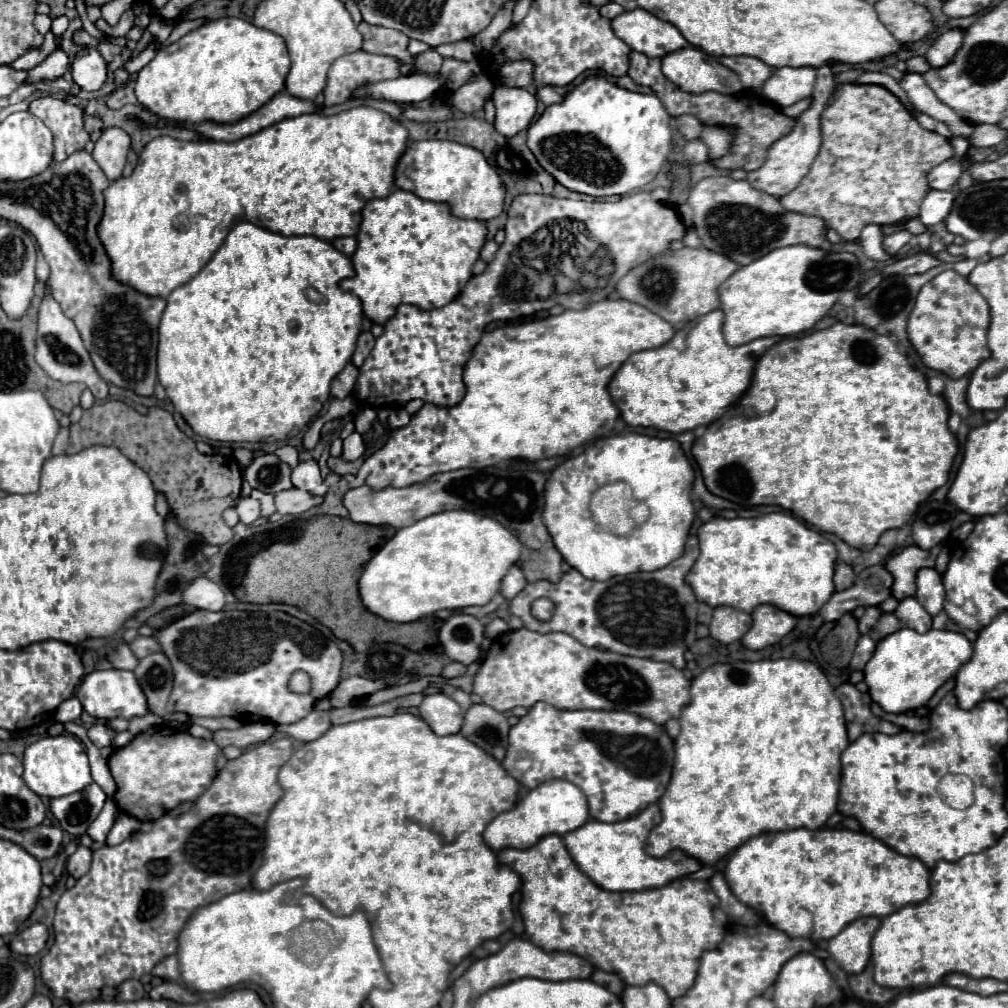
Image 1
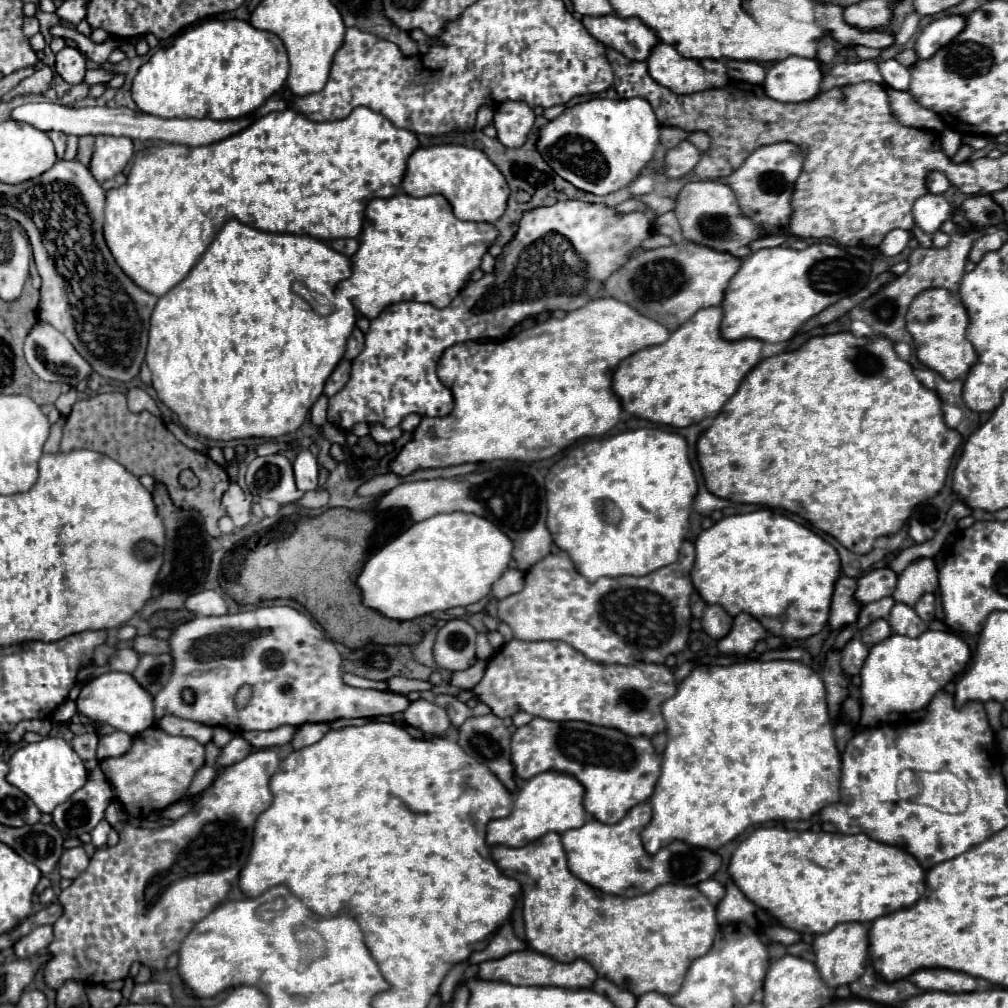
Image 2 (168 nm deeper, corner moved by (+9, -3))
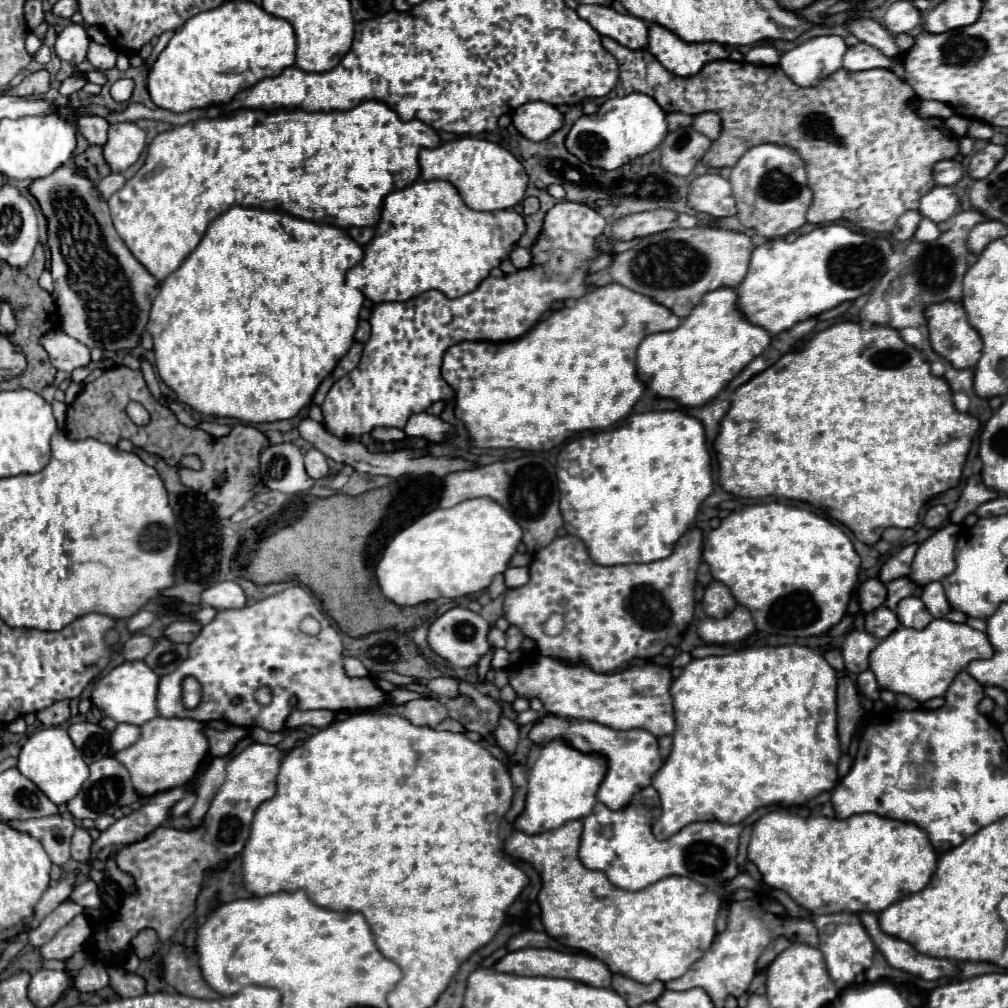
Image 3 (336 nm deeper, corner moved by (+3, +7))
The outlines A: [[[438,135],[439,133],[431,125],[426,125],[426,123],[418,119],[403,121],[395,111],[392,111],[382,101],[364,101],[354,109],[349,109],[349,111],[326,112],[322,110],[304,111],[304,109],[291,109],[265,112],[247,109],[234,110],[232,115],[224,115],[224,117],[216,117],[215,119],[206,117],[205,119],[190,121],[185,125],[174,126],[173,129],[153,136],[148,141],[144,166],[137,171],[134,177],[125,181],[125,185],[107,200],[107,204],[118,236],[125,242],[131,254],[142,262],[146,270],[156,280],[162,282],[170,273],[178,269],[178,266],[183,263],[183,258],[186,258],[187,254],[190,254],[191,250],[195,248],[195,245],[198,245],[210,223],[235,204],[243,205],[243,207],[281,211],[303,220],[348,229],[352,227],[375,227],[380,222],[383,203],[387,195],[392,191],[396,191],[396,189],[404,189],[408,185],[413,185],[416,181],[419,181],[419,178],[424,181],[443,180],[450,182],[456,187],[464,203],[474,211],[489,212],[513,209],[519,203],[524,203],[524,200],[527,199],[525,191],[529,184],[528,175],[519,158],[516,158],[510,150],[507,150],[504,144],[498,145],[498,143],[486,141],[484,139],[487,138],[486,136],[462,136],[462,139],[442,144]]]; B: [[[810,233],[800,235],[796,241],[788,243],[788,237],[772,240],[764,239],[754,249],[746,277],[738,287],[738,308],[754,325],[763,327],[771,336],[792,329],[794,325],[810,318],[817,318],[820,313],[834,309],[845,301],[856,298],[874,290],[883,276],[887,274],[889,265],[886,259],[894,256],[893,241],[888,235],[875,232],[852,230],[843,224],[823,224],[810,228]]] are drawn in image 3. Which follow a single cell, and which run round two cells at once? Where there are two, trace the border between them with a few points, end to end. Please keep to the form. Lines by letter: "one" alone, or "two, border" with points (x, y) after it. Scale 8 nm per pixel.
A: two, border (441, 144), (433, 148), (425, 147), (419, 151), (417, 156), (419, 177)
B: one

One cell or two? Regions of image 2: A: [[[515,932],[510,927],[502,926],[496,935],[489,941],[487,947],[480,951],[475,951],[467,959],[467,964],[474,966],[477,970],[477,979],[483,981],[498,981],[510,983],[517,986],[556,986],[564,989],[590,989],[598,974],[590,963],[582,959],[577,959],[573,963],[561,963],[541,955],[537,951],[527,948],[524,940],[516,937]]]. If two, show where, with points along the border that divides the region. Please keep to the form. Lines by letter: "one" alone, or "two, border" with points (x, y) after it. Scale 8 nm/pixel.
A: two, border (527, 948), (509, 951), (497, 958), (483, 960), (476, 965)

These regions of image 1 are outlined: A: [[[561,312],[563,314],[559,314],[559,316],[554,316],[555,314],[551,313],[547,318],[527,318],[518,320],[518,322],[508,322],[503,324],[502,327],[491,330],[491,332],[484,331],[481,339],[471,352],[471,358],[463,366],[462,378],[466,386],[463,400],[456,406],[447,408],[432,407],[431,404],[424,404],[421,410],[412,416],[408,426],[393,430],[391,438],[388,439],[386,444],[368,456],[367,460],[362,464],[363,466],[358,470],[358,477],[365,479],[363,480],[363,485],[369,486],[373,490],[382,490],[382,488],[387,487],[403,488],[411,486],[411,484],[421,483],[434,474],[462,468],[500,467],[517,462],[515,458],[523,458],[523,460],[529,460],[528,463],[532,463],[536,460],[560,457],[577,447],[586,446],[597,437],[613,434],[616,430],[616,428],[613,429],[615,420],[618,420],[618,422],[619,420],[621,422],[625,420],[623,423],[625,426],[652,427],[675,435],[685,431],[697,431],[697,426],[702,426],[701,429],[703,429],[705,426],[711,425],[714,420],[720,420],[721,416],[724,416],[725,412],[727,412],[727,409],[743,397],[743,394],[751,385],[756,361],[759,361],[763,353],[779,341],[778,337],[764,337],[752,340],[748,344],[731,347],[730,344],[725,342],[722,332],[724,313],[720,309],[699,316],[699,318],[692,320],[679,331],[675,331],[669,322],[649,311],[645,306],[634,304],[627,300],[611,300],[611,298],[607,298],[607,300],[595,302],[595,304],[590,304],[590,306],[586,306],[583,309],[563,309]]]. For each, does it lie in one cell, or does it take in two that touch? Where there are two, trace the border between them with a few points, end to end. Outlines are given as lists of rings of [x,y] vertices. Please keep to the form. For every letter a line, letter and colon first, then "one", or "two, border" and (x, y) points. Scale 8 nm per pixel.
A: two, border (676, 331), (662, 345), (633, 353), (611, 378), (607, 389), (619, 409), (621, 419)

